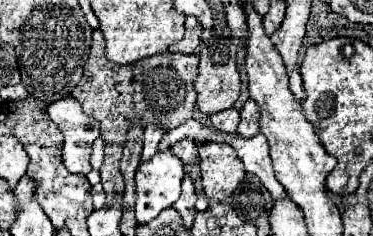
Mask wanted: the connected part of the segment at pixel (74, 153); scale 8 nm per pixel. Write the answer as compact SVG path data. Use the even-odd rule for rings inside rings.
M73 96L51 102L47 114L63 134L63 164L67 170L73 174L89 174L89 156L99 136L99 122L87 116Z

